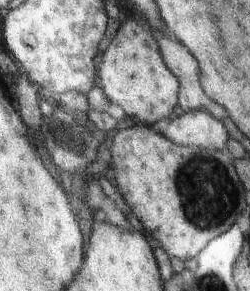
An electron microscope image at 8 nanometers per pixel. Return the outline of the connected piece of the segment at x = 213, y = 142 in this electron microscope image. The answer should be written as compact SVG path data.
M203 109L177 116L169 122L162 134L178 145L197 145L222 153L227 152L229 136L225 127Z

